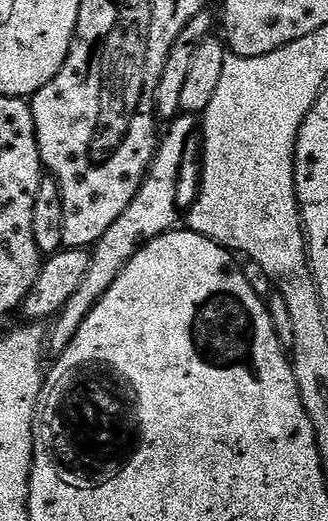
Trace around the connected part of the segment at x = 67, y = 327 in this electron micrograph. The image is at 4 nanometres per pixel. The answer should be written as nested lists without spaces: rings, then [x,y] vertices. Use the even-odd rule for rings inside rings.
[[[182,114],[167,127],[171,127],[167,132],[165,129],[158,153],[154,155],[150,171],[137,195],[126,207],[124,214],[120,214],[120,218],[116,218],[116,222],[112,222],[112,226],[108,226],[108,230],[100,237],[98,243],[93,245],[88,274],[84,276],[84,282],[80,282],[80,290],[76,290],[76,294],[68,298],[65,308],[53,321],[54,329],[52,327],[49,329],[48,348],[51,353],[62,354],[69,349],[72,338],[76,338],[76,330],[80,330],[86,315],[98,305],[100,298],[110,289],[112,282],[116,282],[116,278],[126,269],[138,249],[177,225],[174,223],[178,220],[178,175],[181,174],[182,163],[186,160],[186,147],[190,144],[190,135],[193,132],[195,135],[196,132],[194,120],[193,115]]]

